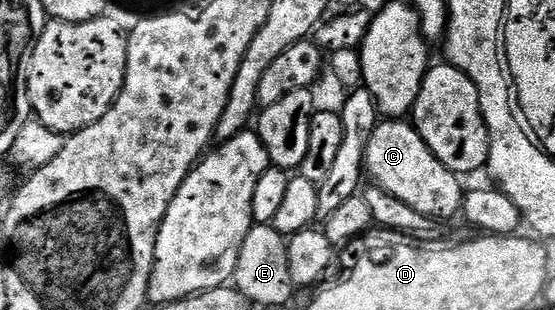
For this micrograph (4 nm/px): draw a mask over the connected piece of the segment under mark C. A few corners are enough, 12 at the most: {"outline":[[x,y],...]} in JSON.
{"outline":[[383,120],[361,159],[424,219],[460,213],[465,186],[407,120]]}

